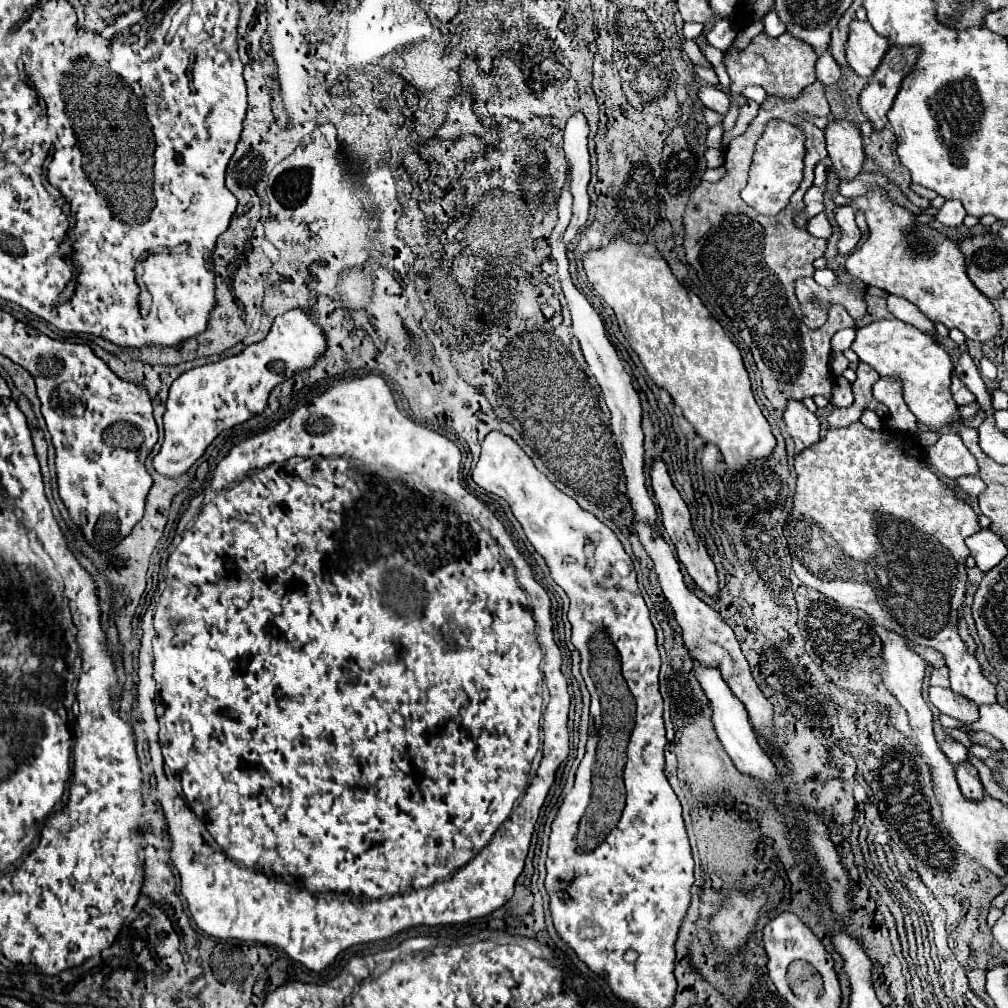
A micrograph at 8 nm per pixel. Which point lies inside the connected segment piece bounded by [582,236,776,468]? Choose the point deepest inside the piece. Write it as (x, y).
(682, 347)

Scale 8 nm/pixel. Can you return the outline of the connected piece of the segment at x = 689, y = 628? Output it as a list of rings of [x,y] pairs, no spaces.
[[[634,520],[634,530],[636,530],[644,550],[648,552],[648,556],[654,562],[654,570],[658,574],[662,592],[664,592],[666,600],[670,602],[670,606],[674,610],[674,616],[676,616],[676,622],[680,624],[680,628],[684,632],[684,644],[696,654],[696,658],[700,658],[702,664],[720,668],[726,684],[744,702],[744,706],[748,710],[748,718],[750,718],[754,730],[758,734],[762,734],[768,742],[772,742],[772,738],[774,738],[772,704],[764,698],[764,694],[760,692],[758,684],[754,682],[754,678],[750,674],[750,666],[748,666],[748,662],[746,662],[746,658],[744,658],[744,654],[740,650],[740,644],[738,644],[732,628],[722,620],[722,616],[716,610],[712,610],[692,590],[688,590],[688,586],[684,584],[684,576],[680,572],[680,562],[676,560],[674,552],[670,550],[670,546],[662,538],[662,534],[658,534],[648,522],[636,522],[636,520]]]

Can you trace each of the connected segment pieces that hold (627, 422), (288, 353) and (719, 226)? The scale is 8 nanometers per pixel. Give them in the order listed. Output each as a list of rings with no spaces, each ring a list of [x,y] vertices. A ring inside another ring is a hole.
[[[568,170],[568,178],[566,178],[566,184],[562,188],[562,196],[558,198],[558,224],[550,236],[550,246],[552,246],[552,256],[556,258],[558,262],[558,274],[560,274],[560,282],[562,282],[562,292],[566,296],[566,302],[568,302],[568,308],[570,308],[570,314],[572,314],[572,328],[574,328],[574,336],[578,338],[580,342],[580,350],[590,366],[590,372],[594,374],[596,382],[600,384],[602,388],[602,394],[604,394],[604,400],[606,400],[606,406],[608,410],[612,412],[612,420],[610,420],[610,428],[616,436],[616,444],[620,448],[620,456],[622,456],[622,468],[624,468],[624,474],[626,474],[626,488],[628,488],[628,498],[632,502],[632,508],[636,512],[636,518],[638,520],[648,520],[654,528],[656,528],[656,506],[654,502],[650,500],[648,496],[648,490],[646,490],[646,474],[644,474],[644,448],[642,448],[642,440],[644,440],[644,434],[642,434],[642,428],[640,428],[640,418],[642,418],[642,412],[640,412],[640,398],[638,398],[638,392],[632,388],[632,378],[628,376],[628,372],[624,370],[614,346],[610,344],[610,340],[606,338],[606,330],[604,330],[604,322],[602,318],[598,316],[598,312],[594,310],[594,306],[578,292],[578,288],[574,286],[572,278],[570,278],[570,272],[568,272],[568,258],[566,258],[566,246],[562,242],[562,234],[570,222],[570,210],[572,210],[572,194],[568,190],[568,182],[570,180],[570,170]]]
[[[294,308],[282,316],[278,316],[268,332],[268,336],[262,342],[250,344],[244,352],[232,358],[224,358],[214,364],[206,364],[200,368],[192,368],[184,372],[172,386],[170,396],[166,402],[166,414],[164,414],[164,444],[158,456],[154,456],[152,464],[158,474],[168,478],[178,478],[190,470],[190,466],[202,458],[206,448],[212,444],[212,440],[226,428],[234,428],[236,424],[242,424],[252,418],[252,414],[262,414],[268,406],[270,392],[284,380],[292,380],[300,370],[310,370],[328,350],[328,340],[320,324],[316,322],[312,308]]]
[[[814,82],[812,86],[802,90],[802,94],[792,102],[768,96],[768,100],[760,106],[758,116],[750,122],[748,130],[742,136],[734,138],[726,148],[724,154],[726,176],[716,184],[700,182],[700,186],[690,194],[690,202],[684,212],[686,258],[698,272],[698,278],[708,290],[708,294],[738,326],[740,336],[752,350],[754,362],[762,374],[764,394],[776,410],[784,410],[788,398],[804,400],[816,394],[830,398],[832,390],[830,378],[834,378],[828,368],[828,358],[832,352],[830,338],[838,330],[854,326],[854,320],[842,306],[830,306],[828,322],[818,330],[810,330],[802,322],[800,302],[796,300],[794,294],[796,278],[814,276],[812,262],[820,258],[826,250],[824,238],[814,238],[806,228],[798,228],[794,222],[794,218],[798,218],[800,212],[804,212],[802,198],[814,182],[816,164],[828,158],[824,132],[818,130],[814,124],[800,120],[796,116],[796,112],[800,110],[816,116],[830,114],[822,82]],[[772,118],[786,120],[804,132],[806,136],[804,180],[800,188],[794,192],[792,204],[788,204],[784,212],[780,212],[778,216],[762,216],[742,202],[740,190],[746,184],[750,156],[754,152],[750,142],[758,142],[764,124]]]

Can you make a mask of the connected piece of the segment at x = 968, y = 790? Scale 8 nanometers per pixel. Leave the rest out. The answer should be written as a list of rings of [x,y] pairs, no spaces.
[[[966,760],[960,762],[960,766],[956,766],[956,778],[958,778],[960,790],[962,790],[962,794],[966,798],[980,800],[984,796],[984,786],[982,786],[982,782],[978,778],[978,772]]]

